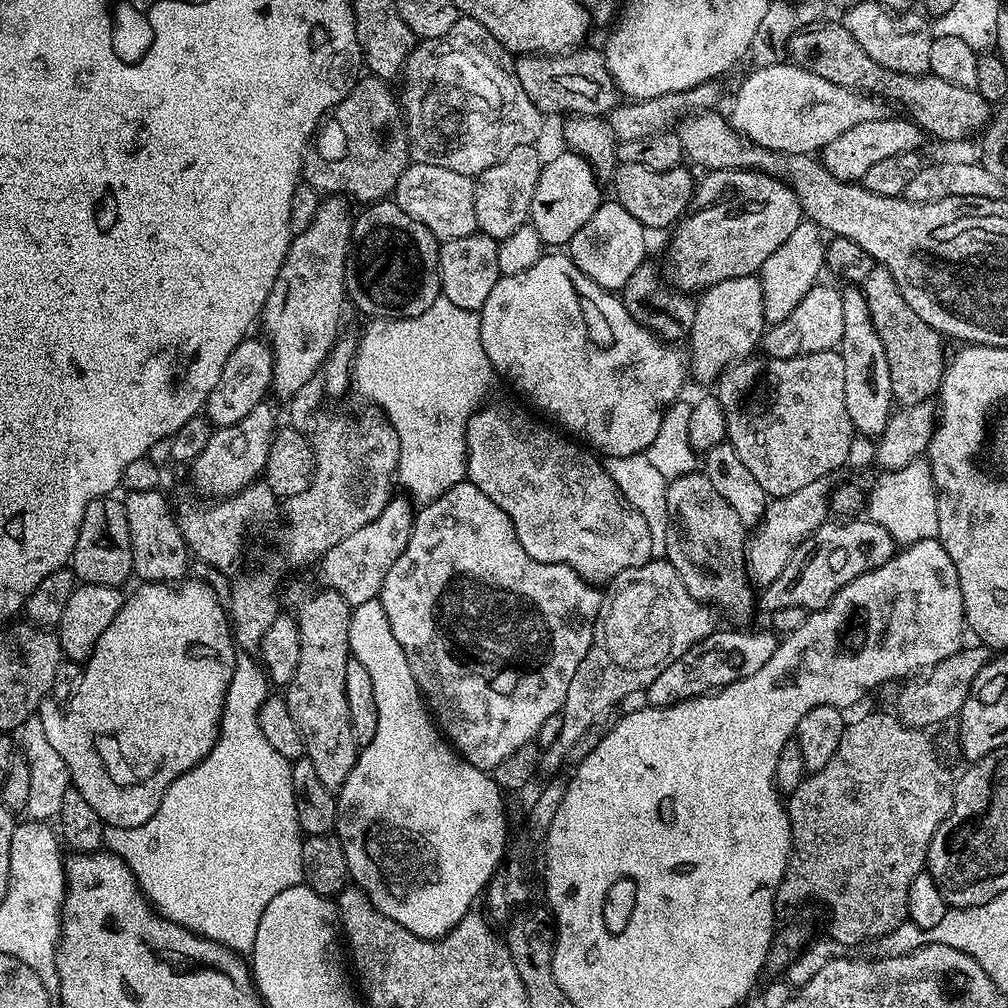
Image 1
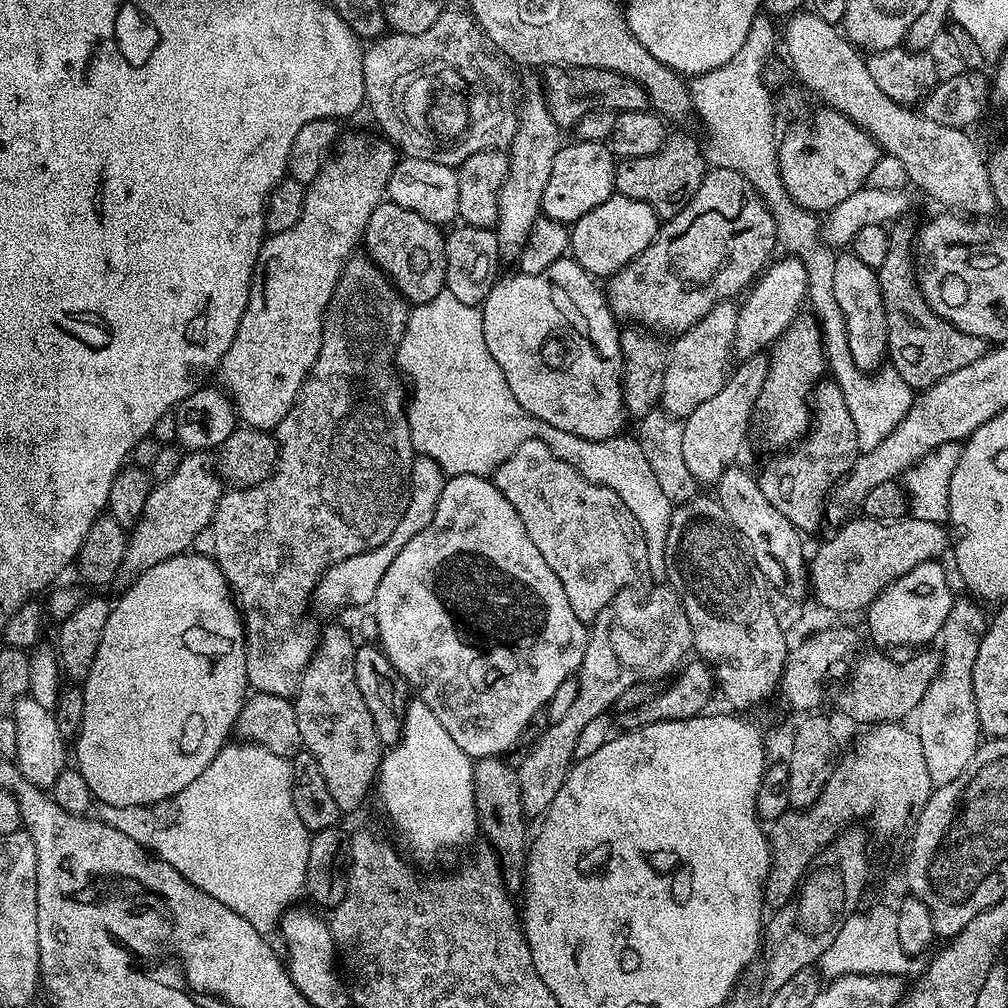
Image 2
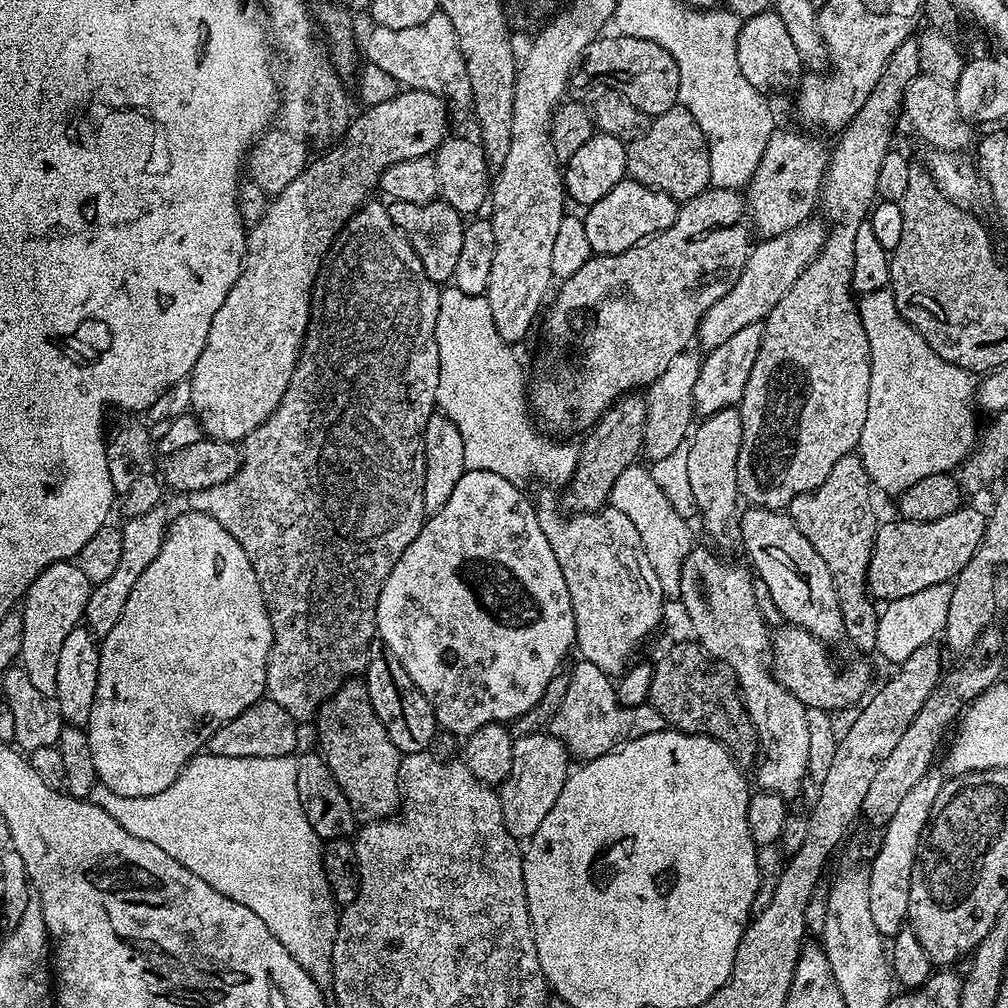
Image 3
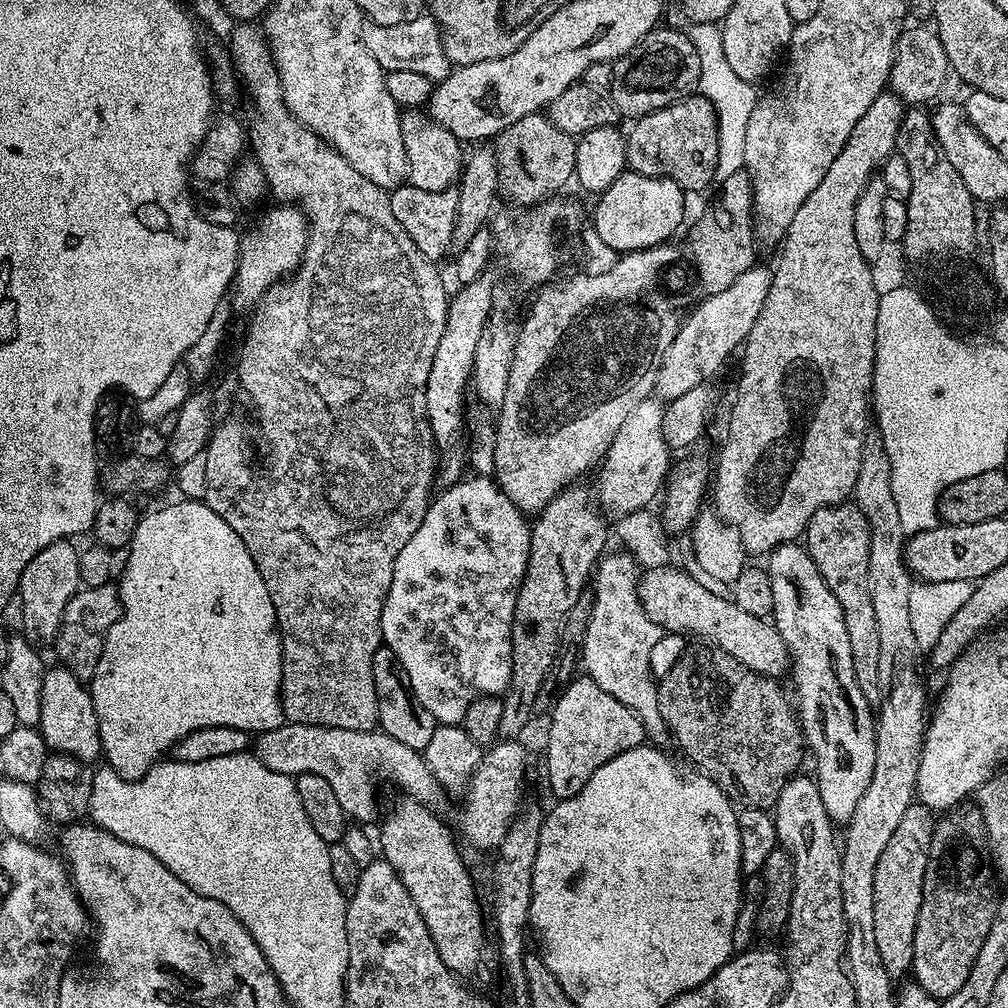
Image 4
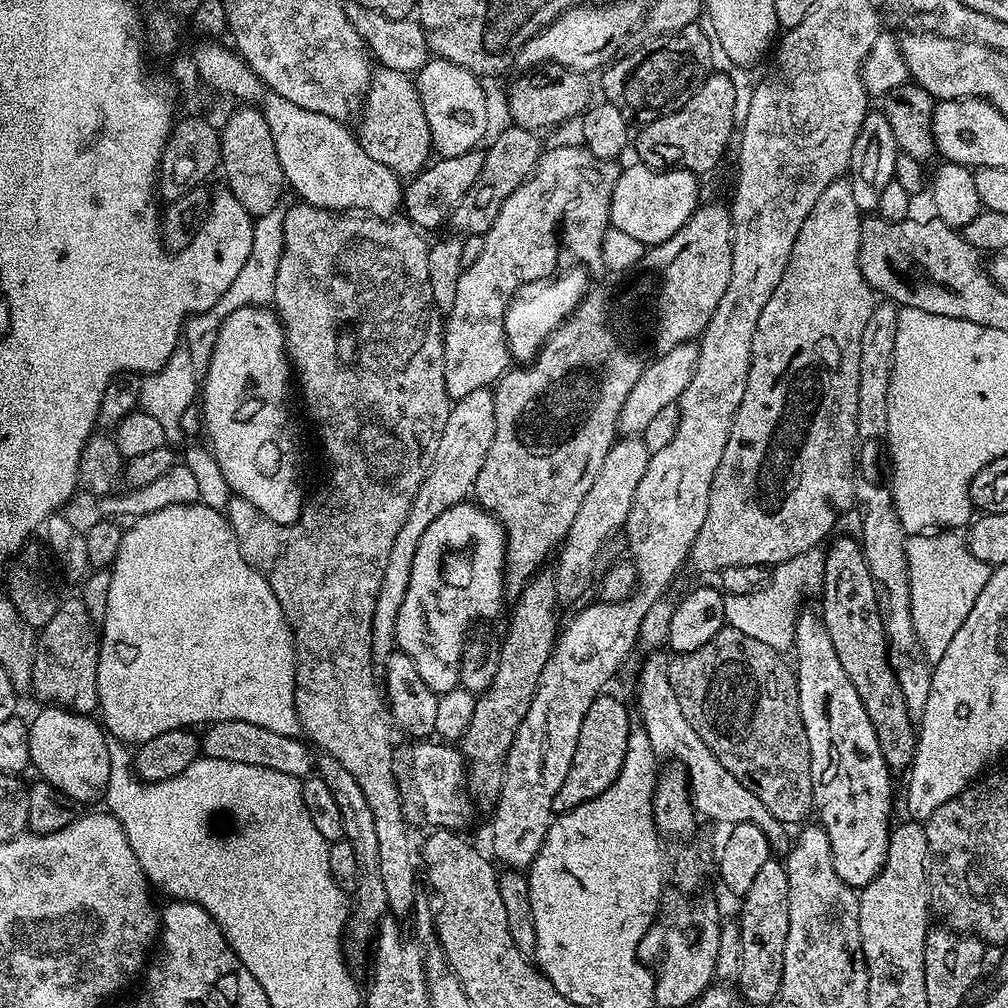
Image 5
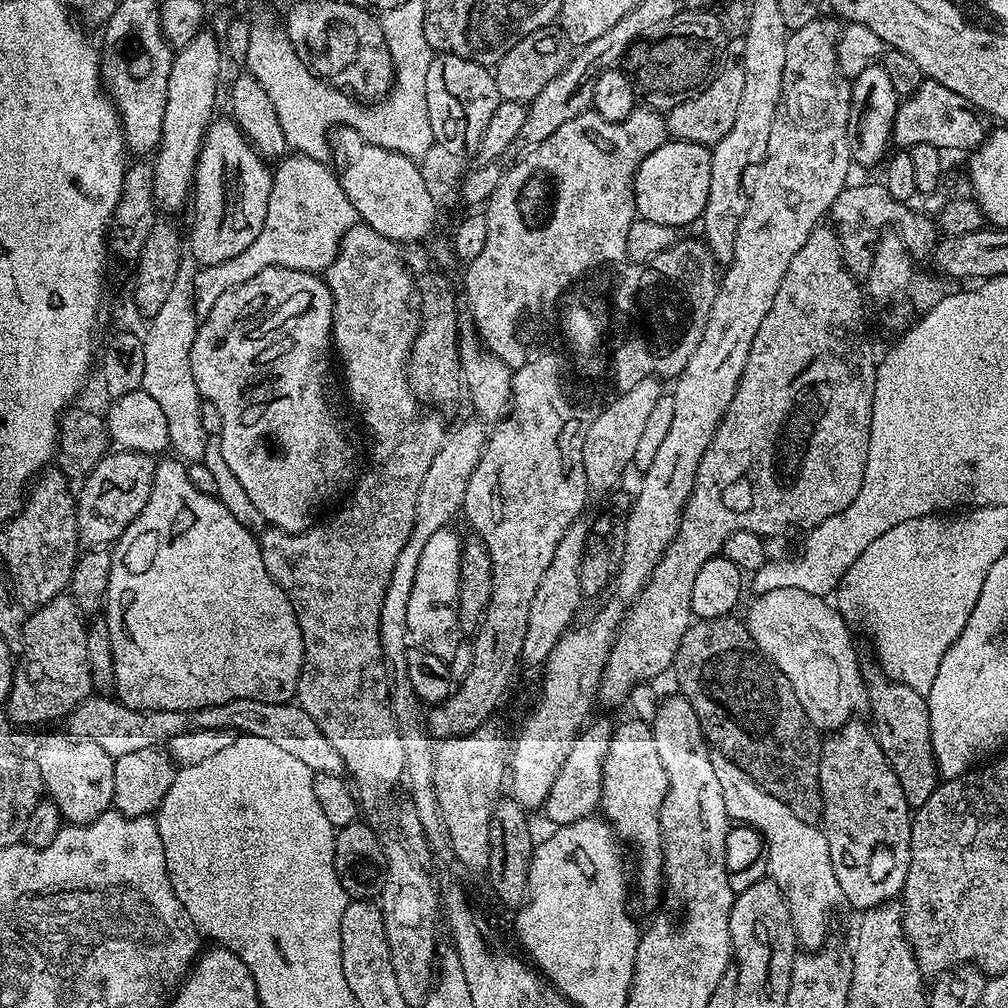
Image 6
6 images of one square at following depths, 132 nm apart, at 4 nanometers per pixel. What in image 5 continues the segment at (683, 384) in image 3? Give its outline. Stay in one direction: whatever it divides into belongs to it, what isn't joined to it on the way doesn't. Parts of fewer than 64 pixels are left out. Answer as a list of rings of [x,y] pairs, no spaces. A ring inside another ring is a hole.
[[[640,438],[617,439],[606,454],[606,462],[602,462],[602,470],[598,470],[594,486],[590,486],[586,498],[582,498],[582,506],[578,506],[578,514],[574,514],[574,522],[555,557],[556,595],[561,601],[576,600],[587,590],[588,579],[596,568],[596,559],[604,548],[604,540],[627,525],[638,482],[642,482],[642,474],[646,474],[649,455]]]

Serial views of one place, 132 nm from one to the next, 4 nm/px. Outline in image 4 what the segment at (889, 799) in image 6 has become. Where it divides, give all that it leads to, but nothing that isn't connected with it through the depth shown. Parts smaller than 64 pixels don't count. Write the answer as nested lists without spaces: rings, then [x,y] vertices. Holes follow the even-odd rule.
[[[796,542],[783,544],[767,553],[767,560],[773,591],[770,616],[788,647],[790,676],[796,679],[796,696],[800,699],[798,719],[811,759],[816,759],[814,779],[833,825],[844,826],[862,794],[866,794],[870,778],[874,778],[874,708],[854,678],[854,654],[850,654],[850,634],[846,634],[842,606],[814,566],[807,547]]]

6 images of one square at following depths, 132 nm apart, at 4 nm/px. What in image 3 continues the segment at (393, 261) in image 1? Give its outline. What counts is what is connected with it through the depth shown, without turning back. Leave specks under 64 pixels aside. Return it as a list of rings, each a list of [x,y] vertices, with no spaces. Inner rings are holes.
[[[439,198],[431,200],[428,204],[407,204],[401,200],[393,200],[387,205],[387,210],[397,228],[412,243],[412,249],[418,254],[422,270],[428,275],[428,279],[438,286],[451,281],[454,265],[458,263],[458,250],[462,250],[465,221],[461,213]]]

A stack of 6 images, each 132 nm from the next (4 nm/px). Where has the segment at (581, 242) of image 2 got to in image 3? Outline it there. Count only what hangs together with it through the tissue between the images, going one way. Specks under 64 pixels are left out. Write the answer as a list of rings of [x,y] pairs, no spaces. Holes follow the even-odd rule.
[[[625,178],[620,181],[606,198],[594,202],[583,213],[586,242],[590,242],[593,253],[598,256],[613,256],[630,250],[642,240],[657,236],[674,222],[678,211],[678,202],[666,193],[647,188],[637,180]]]

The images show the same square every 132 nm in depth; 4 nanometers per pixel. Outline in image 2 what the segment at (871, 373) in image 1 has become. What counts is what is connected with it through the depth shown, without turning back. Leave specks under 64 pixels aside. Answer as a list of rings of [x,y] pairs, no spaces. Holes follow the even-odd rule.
[[[851,250],[841,251],[834,266],[834,298],[842,306],[853,365],[865,374],[877,371],[888,356],[886,306],[882,302],[877,269],[866,266]]]

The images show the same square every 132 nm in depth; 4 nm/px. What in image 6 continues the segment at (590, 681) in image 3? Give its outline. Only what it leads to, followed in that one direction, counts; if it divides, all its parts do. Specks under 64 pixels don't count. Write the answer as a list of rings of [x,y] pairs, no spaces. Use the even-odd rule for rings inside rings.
[[[594,720],[587,725],[586,732],[588,730],[590,735],[596,736],[596,748],[573,746],[570,754],[566,754],[566,762],[562,762],[562,770],[558,770],[558,778],[554,778],[554,786],[550,786],[550,794],[544,800],[542,815],[552,823],[552,826],[587,820],[599,807],[602,766],[606,758],[606,750],[610,746],[614,724],[613,721],[608,720]]]

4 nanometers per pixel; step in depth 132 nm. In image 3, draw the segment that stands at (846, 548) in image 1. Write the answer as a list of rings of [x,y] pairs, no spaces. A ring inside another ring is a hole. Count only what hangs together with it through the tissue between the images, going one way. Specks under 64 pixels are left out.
[[[961,506],[956,511],[934,522],[914,522],[893,518],[889,524],[881,523],[876,530],[872,557],[868,567],[868,590],[877,601],[887,602],[918,594],[926,586],[947,584],[970,562],[974,550],[984,537],[985,513],[976,508]]]

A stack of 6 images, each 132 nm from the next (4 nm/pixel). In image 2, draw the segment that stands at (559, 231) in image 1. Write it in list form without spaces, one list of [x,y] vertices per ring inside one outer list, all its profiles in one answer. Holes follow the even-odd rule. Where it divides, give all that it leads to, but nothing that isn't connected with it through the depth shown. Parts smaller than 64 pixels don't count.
[[[577,139],[576,144],[565,143],[554,158],[554,167],[550,170],[550,182],[546,182],[546,194],[542,196],[542,212],[549,220],[571,226],[582,214],[590,214],[602,202],[609,200],[616,192],[617,157],[607,143],[599,140]]]

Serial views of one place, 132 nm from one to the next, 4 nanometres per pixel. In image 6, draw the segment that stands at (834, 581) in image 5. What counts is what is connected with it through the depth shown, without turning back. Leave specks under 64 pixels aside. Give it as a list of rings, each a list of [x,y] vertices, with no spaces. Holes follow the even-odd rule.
[[[861,659],[860,666],[862,678],[868,688],[867,711],[872,714],[870,724],[875,738],[888,759],[888,765],[894,770],[894,774],[898,774],[898,782],[902,786],[902,794],[909,809],[920,808],[938,787],[936,759],[930,734],[930,710],[925,693],[910,690],[910,686],[889,678],[875,659]]]

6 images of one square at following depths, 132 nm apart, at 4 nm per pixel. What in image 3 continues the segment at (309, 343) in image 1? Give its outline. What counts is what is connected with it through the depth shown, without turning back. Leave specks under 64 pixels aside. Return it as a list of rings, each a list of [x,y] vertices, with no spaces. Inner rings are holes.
[[[426,90],[397,91],[386,102],[369,104],[361,116],[353,115],[347,132],[320,157],[309,159],[308,165],[286,186],[267,201],[267,208],[257,224],[247,229],[244,237],[244,261],[234,286],[226,294],[226,302],[218,306],[206,346],[194,362],[187,381],[190,386],[190,412],[200,421],[203,435],[210,440],[240,442],[274,412],[286,394],[296,369],[300,346],[312,314],[312,283],[332,241],[359,208],[369,199],[368,188],[375,189],[380,175],[392,164],[403,160],[428,158],[449,135],[448,108],[444,96]]]

